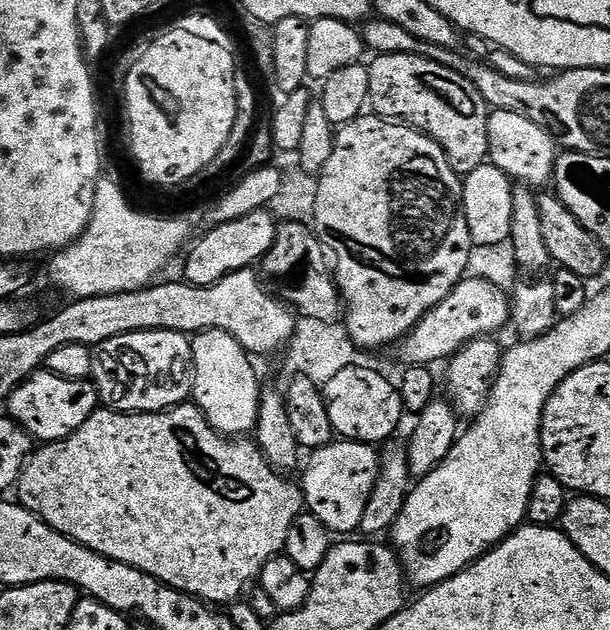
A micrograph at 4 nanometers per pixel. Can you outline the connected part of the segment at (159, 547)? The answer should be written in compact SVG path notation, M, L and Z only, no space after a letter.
M194 403L177 405L174 409L161 413L117 413L113 409L100 407L92 417L85 419L81 428L66 441L53 441L32 452L27 459L27 464L23 466L23 472L19 474L17 501L61 535L71 537L77 543L109 559L145 571L153 575L153 579L177 591L187 593L190 597L197 597L200 601L215 607L223 607L219 605L227 607L240 600L258 582L265 563L269 563L274 557L284 552L289 527L293 527L293 519L297 519L299 514L304 512L302 488L296 482L294 485L283 477L286 476L273 468L254 440L224 437L222 433L212 429L211 424L203 417L199 406Z

